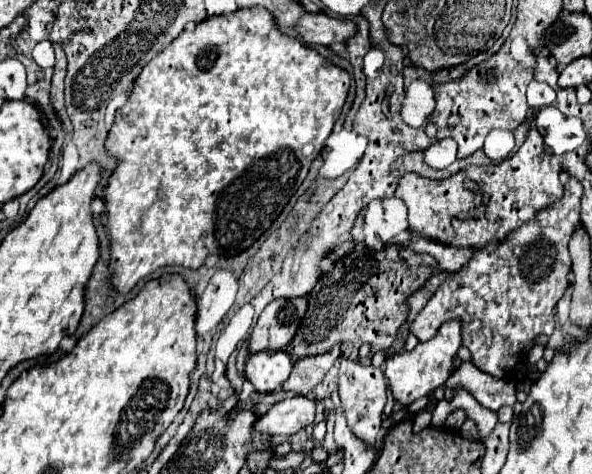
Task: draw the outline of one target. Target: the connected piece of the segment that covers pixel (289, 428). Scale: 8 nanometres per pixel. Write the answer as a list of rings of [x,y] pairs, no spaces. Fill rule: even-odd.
[[[294,396],[274,404],[258,422],[256,430],[270,436],[290,436],[310,426],[316,418],[316,400]]]

